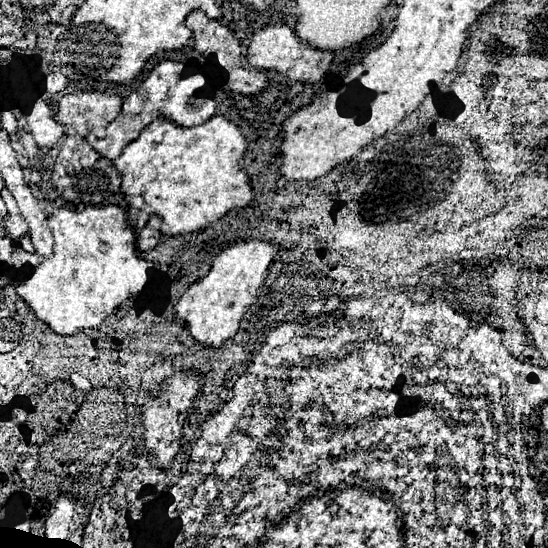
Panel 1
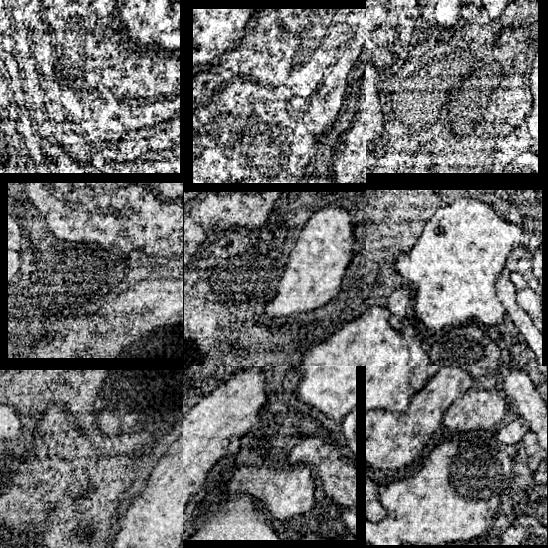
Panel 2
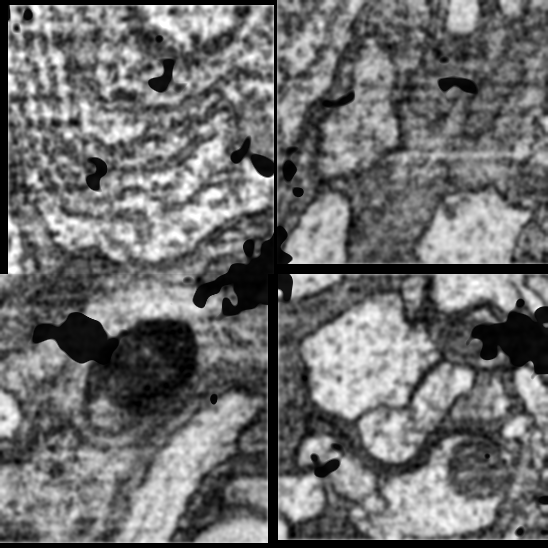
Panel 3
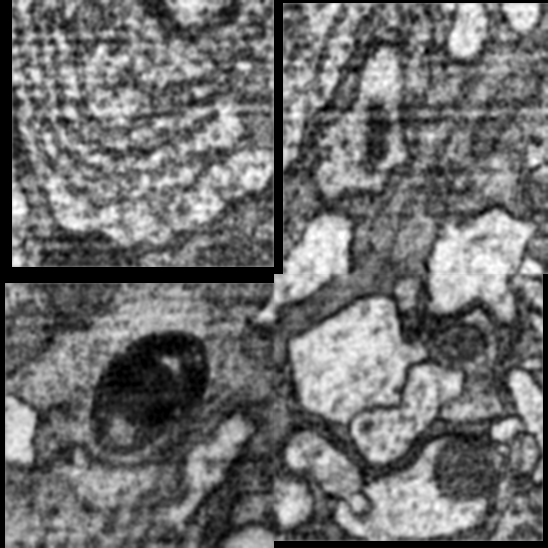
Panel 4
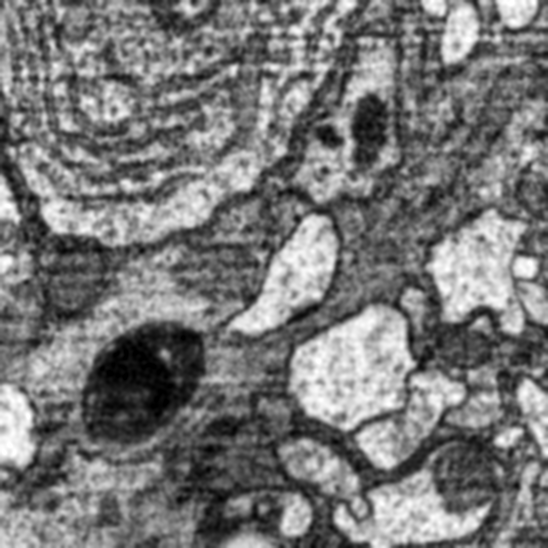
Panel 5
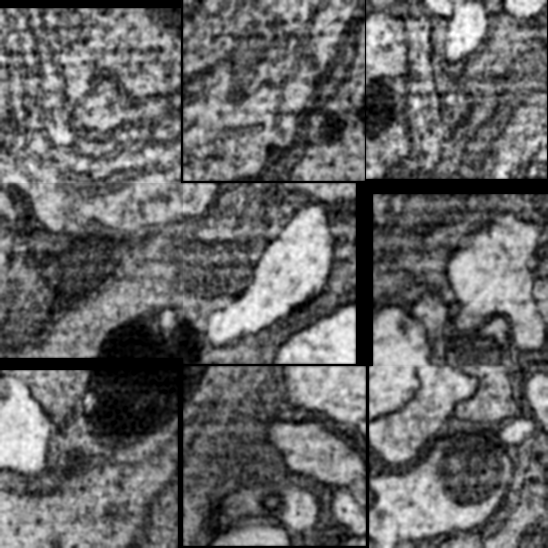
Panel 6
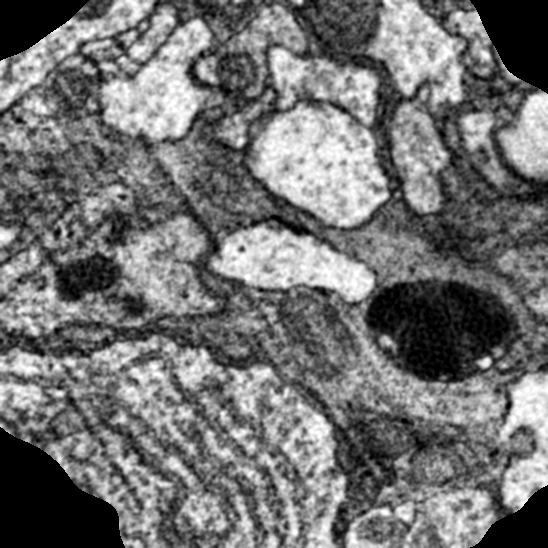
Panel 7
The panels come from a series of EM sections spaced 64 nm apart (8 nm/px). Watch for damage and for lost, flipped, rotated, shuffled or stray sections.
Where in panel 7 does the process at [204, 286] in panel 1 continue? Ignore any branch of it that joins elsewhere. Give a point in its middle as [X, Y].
[270, 255]

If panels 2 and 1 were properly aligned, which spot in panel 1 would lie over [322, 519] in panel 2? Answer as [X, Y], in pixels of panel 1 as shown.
[247, 16]

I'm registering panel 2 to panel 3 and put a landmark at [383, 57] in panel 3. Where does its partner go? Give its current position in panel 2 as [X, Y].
[370, 57]

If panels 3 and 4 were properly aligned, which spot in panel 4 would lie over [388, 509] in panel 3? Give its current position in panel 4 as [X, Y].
[379, 510]

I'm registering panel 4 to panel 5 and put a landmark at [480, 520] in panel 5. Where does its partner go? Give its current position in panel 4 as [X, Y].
[475, 513]

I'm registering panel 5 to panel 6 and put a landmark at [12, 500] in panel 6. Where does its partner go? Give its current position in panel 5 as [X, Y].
[10, 503]

